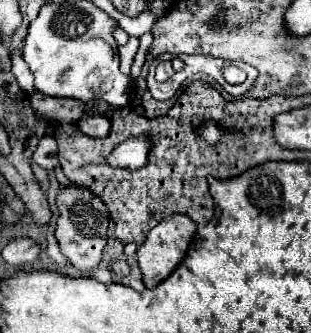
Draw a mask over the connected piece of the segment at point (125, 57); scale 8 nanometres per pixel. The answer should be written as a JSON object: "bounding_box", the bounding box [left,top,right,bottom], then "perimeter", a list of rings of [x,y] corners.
{"bounding_box":[118,37,140,73],"perimeter":[[[130,37],[128,43],[118,49],[118,53],[120,53],[120,71],[122,73],[130,73],[130,67],[134,63],[134,55],[138,51],[138,45],[140,45],[138,37]]]}

